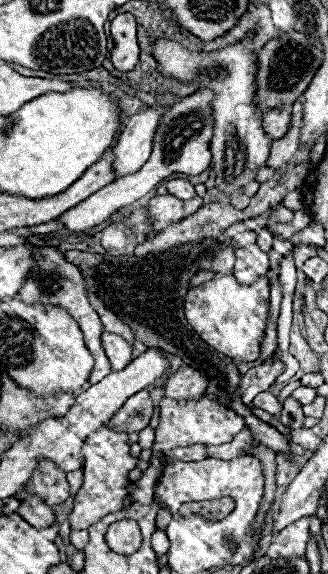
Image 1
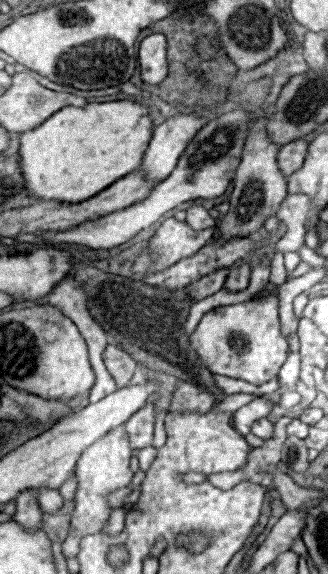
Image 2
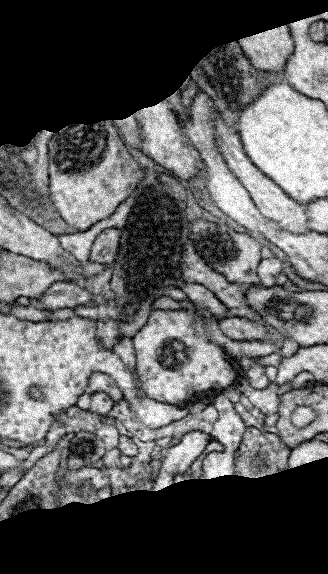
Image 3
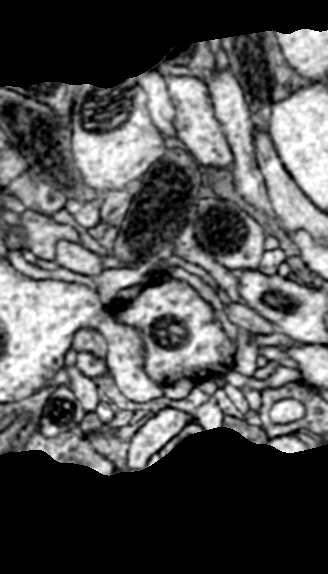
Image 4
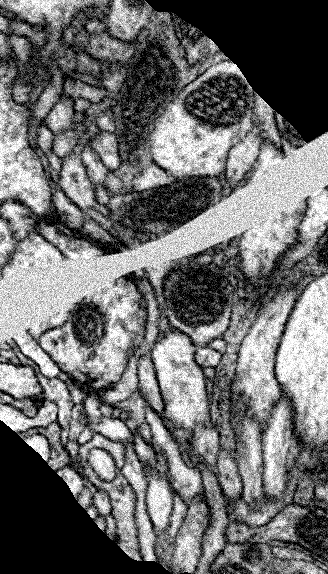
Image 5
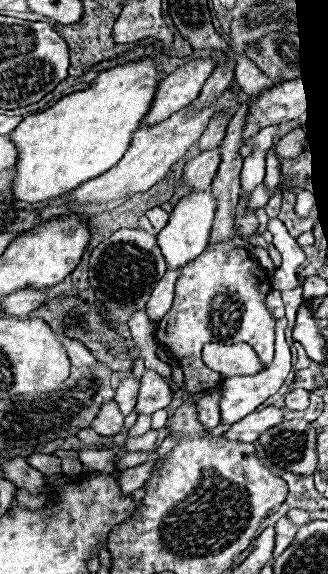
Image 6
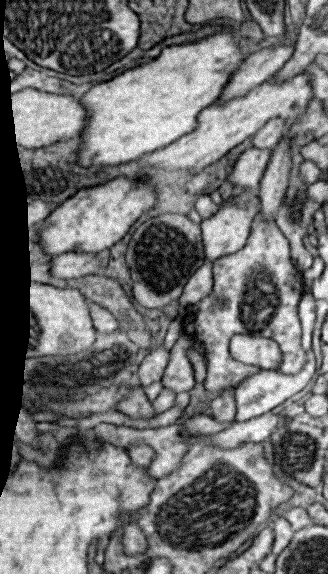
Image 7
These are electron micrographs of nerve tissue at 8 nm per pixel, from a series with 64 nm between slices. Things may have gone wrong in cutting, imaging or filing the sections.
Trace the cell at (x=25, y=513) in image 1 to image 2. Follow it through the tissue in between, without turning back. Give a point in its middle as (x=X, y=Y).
(x=28, y=515)

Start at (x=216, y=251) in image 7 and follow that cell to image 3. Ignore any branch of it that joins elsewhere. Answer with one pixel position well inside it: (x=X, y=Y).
(x=310, y=318)

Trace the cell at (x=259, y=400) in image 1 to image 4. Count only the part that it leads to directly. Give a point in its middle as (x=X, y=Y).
(x=86, y=364)

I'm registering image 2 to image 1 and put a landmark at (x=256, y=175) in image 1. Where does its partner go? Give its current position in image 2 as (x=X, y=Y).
(x=274, y=204)

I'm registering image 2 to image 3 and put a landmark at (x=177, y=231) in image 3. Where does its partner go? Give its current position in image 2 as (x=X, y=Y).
(x=127, y=291)

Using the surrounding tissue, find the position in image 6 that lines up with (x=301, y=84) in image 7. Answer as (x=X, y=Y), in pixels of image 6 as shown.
(x=234, y=85)

